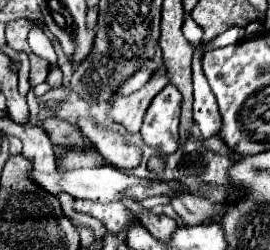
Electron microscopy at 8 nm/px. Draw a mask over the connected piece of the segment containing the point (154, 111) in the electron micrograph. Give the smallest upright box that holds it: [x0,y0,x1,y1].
[141,84,181,156]

